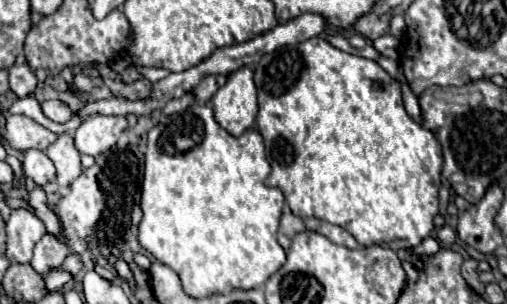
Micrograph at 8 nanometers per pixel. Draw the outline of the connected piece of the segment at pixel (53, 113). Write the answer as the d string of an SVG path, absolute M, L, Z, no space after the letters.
M44 101L42 111L44 111L44 115L48 119L52 119L56 123L66 123L66 121L72 119L70 107L66 103L62 103L62 101Z

